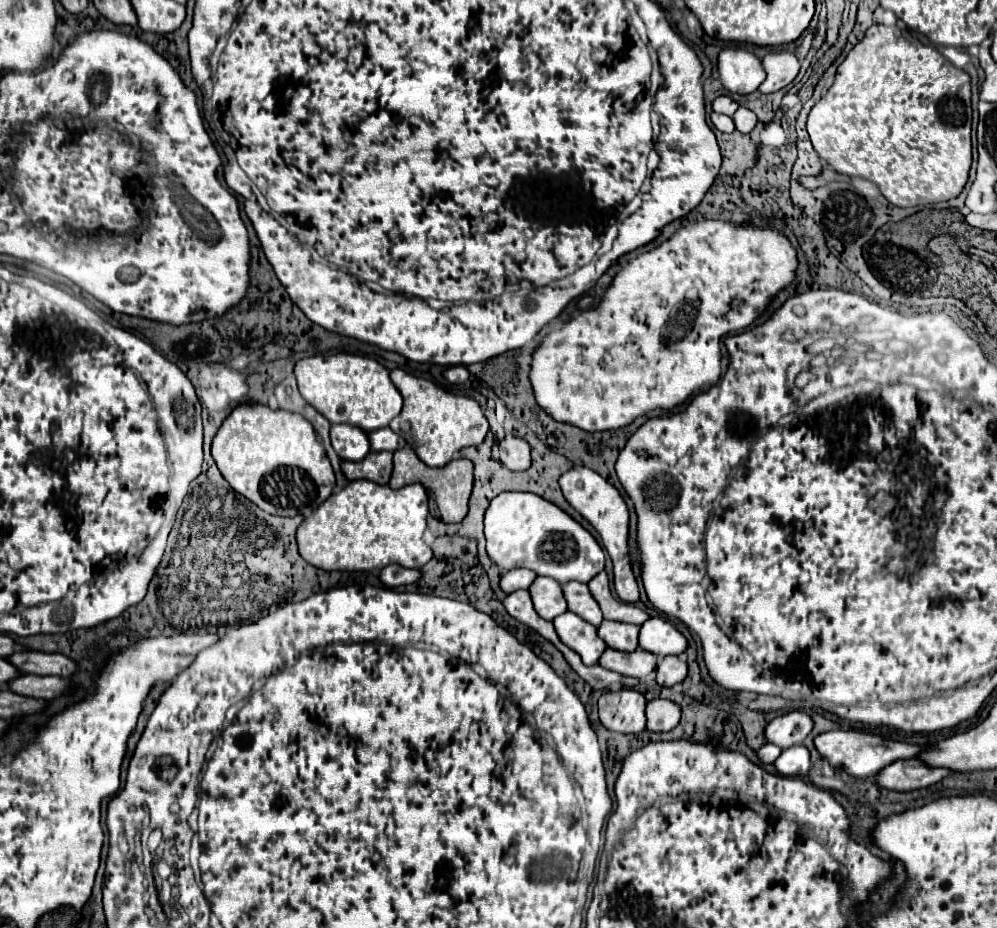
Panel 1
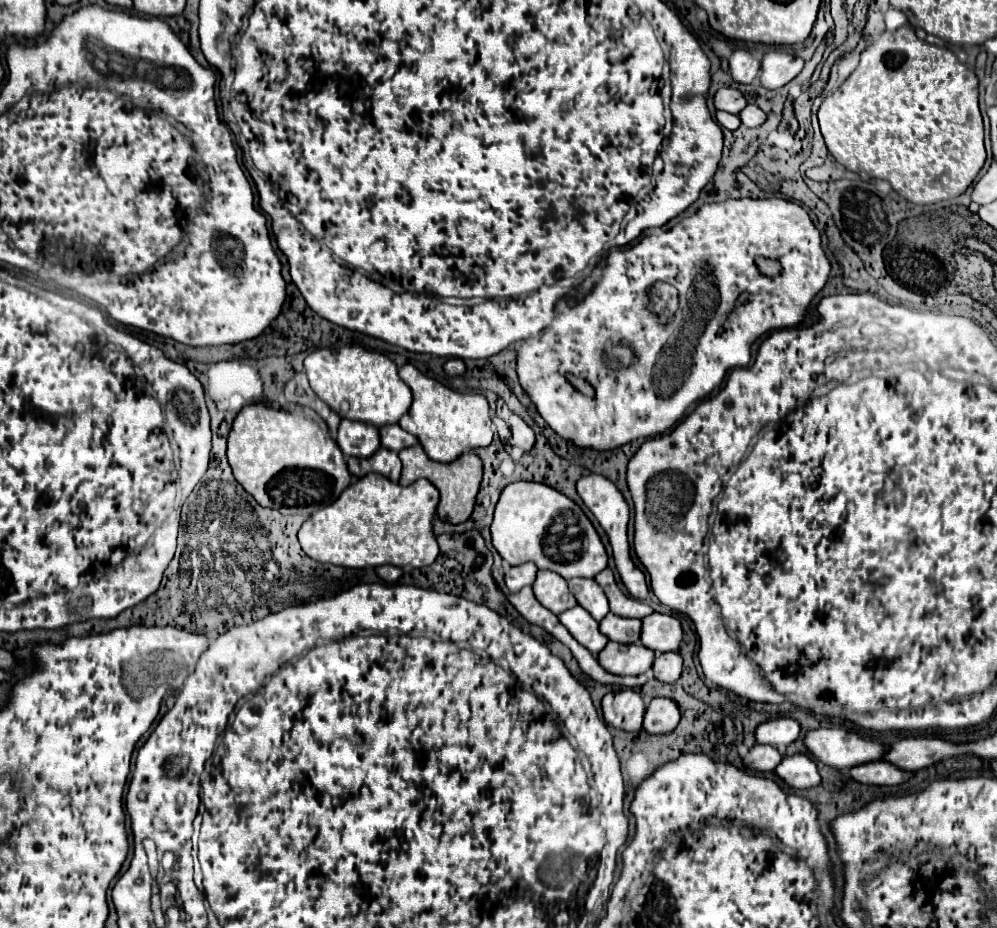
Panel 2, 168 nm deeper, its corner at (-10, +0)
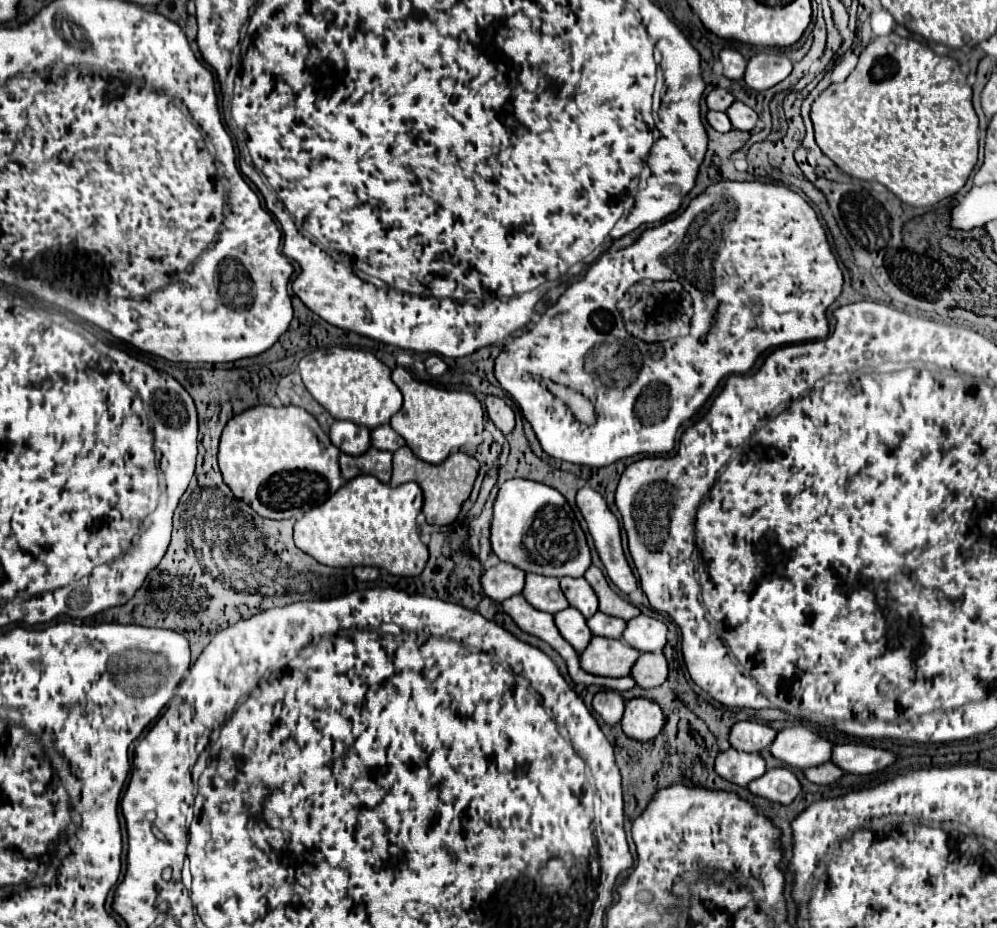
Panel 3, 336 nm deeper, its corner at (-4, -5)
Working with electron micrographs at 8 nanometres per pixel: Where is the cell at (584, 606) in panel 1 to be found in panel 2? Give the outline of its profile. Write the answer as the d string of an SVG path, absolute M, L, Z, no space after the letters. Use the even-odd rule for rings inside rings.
M572 578L568 580L570 592L578 600L578 604L592 614L594 620L602 620L608 614L608 600L604 596L604 590L596 584L596 580L588 578Z

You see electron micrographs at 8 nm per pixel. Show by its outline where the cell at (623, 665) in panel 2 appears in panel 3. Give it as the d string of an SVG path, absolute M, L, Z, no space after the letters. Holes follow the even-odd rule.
M594 635L590 645L580 653L580 665L586 673L602 675L602 677L626 677L634 661L638 659L638 651L626 645L622 639L608 639Z

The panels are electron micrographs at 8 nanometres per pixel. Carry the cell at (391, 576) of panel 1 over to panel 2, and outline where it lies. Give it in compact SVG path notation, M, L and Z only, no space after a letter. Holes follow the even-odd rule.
M380 566L380 568L376 568L376 572L378 572L378 576L380 576L384 582L388 582L388 584L398 582L398 580L402 578L402 574L404 574L398 566Z

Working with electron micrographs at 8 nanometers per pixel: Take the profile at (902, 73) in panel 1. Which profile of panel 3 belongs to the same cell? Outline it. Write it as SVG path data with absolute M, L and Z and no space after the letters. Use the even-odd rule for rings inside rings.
M896 33L876 37L842 83L832 83L812 103L816 143L844 173L886 185L910 207L930 207L956 195L978 161L978 117L972 107L972 89L952 57L936 55L928 45Z

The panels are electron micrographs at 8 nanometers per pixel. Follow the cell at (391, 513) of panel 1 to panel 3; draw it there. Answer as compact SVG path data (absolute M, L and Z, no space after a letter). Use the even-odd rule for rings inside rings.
M358 475L346 481L332 497L328 497L326 503L308 509L304 517L296 521L294 541L298 549L302 549L318 563L328 567L372 565L372 567L384 567L392 575L400 575L400 577L420 575L428 561L428 549L420 541L418 525L416 525L416 517L420 509L422 509L422 491L416 483L402 483L398 487L390 487L378 481L376 477Z

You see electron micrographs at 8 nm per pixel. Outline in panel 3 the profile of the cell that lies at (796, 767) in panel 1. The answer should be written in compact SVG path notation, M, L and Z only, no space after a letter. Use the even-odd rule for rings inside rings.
M776 767L776 769L768 769L762 777L754 779L748 785L748 789L756 797L764 797L768 801L788 805L800 793L800 783L792 771L784 767Z

